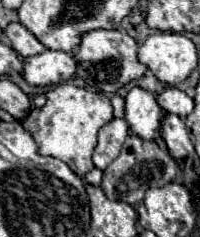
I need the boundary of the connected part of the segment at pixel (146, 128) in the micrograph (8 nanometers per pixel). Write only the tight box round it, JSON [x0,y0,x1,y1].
[125,88,165,140]

